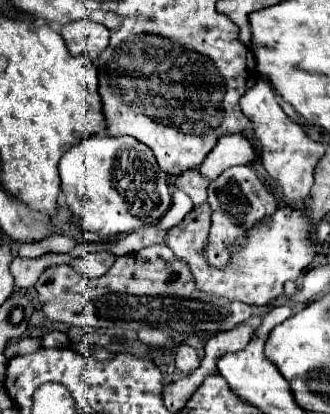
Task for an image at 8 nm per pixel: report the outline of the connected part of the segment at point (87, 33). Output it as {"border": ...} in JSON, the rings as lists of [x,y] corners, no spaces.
{"border":[[[74,21],[62,27],[62,37],[70,55],[100,55],[108,47],[110,31],[94,21]]]}

